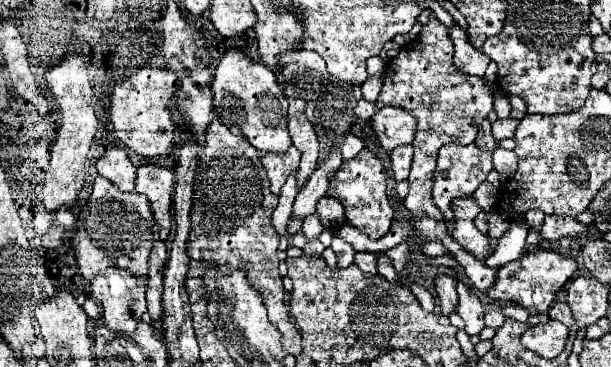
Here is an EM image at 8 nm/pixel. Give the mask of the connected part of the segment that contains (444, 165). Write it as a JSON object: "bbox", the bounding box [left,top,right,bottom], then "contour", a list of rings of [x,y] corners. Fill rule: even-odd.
{"bbox":[432,145,492,233],"contour":[[[444,145],[438,151],[438,165],[434,171],[434,187],[432,187],[432,201],[442,211],[444,221],[448,225],[448,233],[452,233],[452,201],[460,197],[470,197],[482,181],[486,181],[486,175],[492,171],[492,153],[482,151],[480,147],[472,145]]]}

